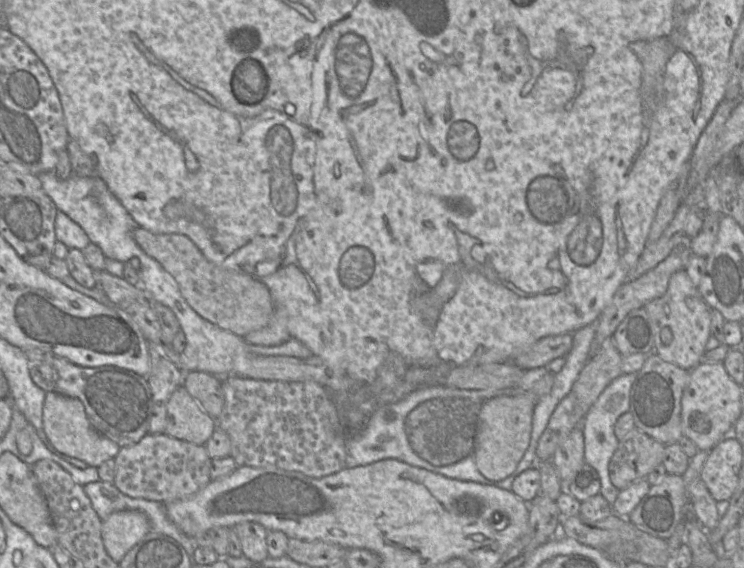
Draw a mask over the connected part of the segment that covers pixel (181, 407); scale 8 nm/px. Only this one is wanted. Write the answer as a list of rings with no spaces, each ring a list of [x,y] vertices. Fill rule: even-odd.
[[[183,385],[167,404],[166,435],[178,440],[205,445],[216,430],[216,419],[206,413]]]

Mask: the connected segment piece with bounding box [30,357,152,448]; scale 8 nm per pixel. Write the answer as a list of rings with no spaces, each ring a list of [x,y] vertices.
[[[52,357],[41,363],[31,363],[30,377],[45,392],[79,399],[92,427],[121,448],[132,446],[149,434],[152,392],[144,376],[114,366],[81,367]]]

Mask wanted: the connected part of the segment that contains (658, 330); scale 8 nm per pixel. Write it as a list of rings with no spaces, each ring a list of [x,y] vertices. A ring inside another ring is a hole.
[[[679,270],[669,279],[664,296],[648,302],[647,312],[654,337],[654,352],[664,361],[691,371],[699,364],[711,334],[711,310],[686,271]]]

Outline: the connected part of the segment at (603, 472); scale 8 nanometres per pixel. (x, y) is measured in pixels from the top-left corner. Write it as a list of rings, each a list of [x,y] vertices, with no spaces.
[[[637,373],[621,374],[615,378],[600,394],[596,402],[585,415],[581,428],[584,433],[584,460],[599,474],[601,480],[600,494],[612,506],[619,491],[611,482],[609,476],[609,463],[618,448],[619,440],[614,433],[617,419],[630,409],[630,393],[636,380]]]

